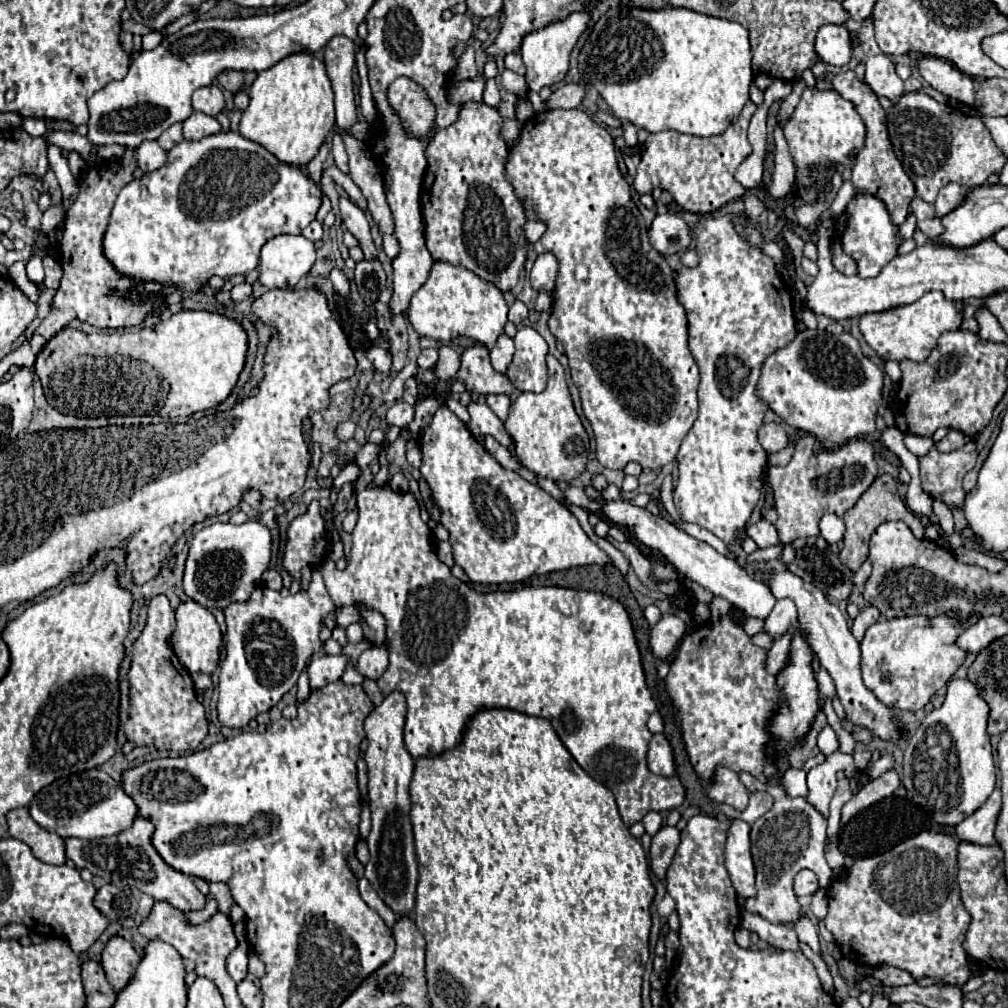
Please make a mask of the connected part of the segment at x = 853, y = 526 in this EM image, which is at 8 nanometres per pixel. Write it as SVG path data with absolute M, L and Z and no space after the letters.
M882 473L874 479L874 483L864 491L864 495L858 499L858 503L854 507L850 507L844 513L844 523L846 523L846 533L844 533L844 547L840 551L840 561L850 569L850 571L858 571L858 567L868 559L868 541L870 535L874 533L874 529L886 521L904 521L912 533L916 537L924 537L924 525L920 523L920 519L904 505L904 501L898 497L898 489L896 489L896 479L888 473Z

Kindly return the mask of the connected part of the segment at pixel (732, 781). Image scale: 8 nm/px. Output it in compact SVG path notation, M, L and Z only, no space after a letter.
M720 766L716 769L711 782L706 785L708 797L717 803L724 803L734 807L736 811L744 811L748 807L748 789L740 783L738 775Z

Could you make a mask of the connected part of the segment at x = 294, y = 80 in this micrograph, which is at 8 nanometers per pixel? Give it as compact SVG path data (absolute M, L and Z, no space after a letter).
M296 53L258 73L250 87L250 105L242 111L238 133L268 149L278 161L302 167L312 161L334 127L334 93L324 63L310 53Z

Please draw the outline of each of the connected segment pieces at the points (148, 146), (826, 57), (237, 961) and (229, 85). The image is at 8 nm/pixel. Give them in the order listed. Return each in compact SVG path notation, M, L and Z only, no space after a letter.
M142 141L136 147L136 161L144 173L150 173L166 163L166 151L156 141Z
M824 25L816 37L816 53L824 63L846 65L852 59L852 35L844 25Z
M236 947L234 953L230 953L230 957L228 957L226 969L228 969L230 977L232 977L236 983L240 983L240 981L248 975L248 955L246 955L240 947Z
M228 69L228 71L218 73L216 79L218 79L218 83L220 83L224 89L228 89L228 91L232 91L232 93L238 93L238 91L242 89L242 85L244 85L242 71L232 71L232 69Z

